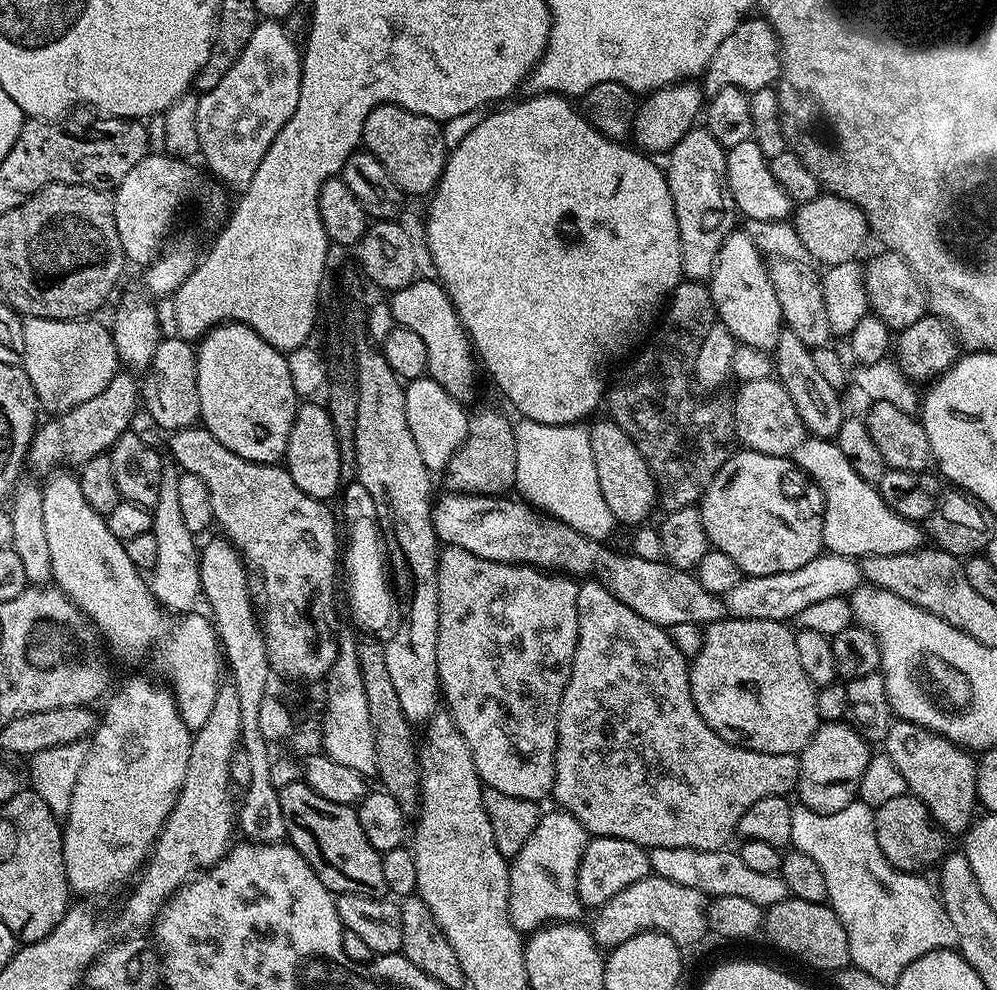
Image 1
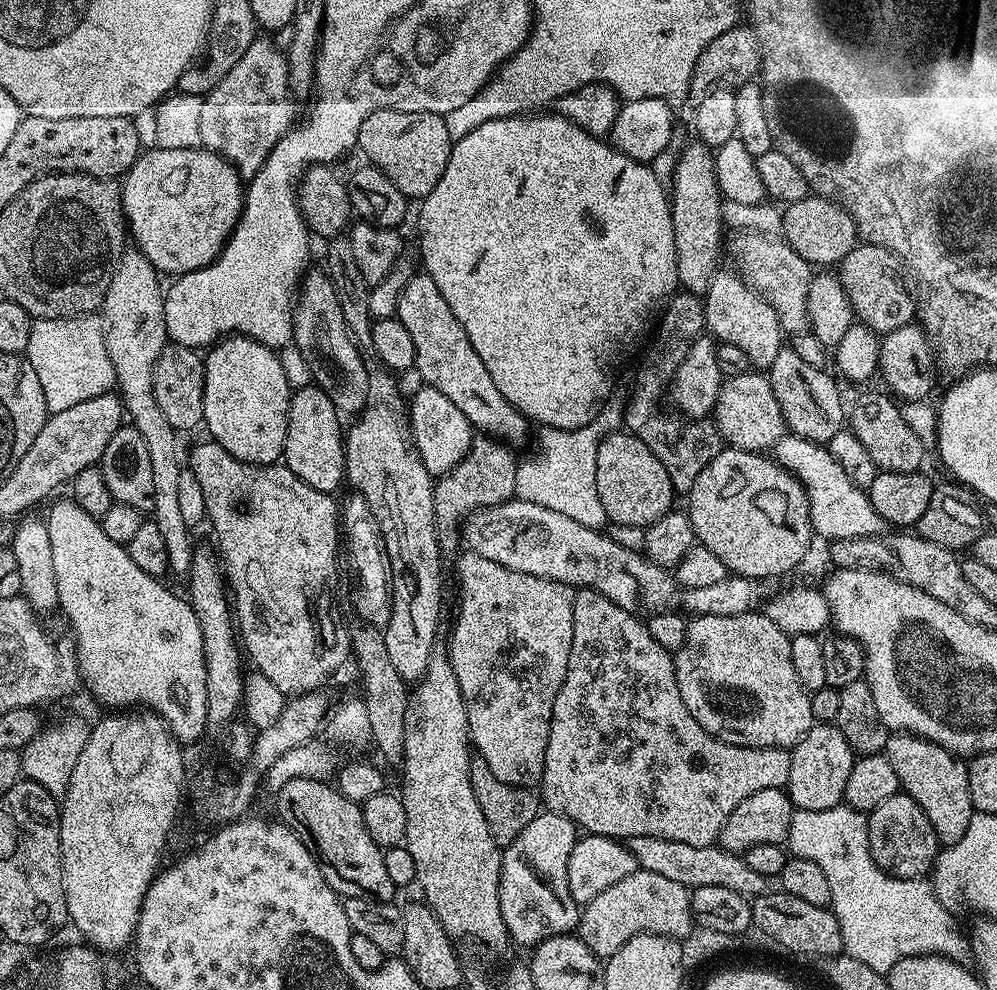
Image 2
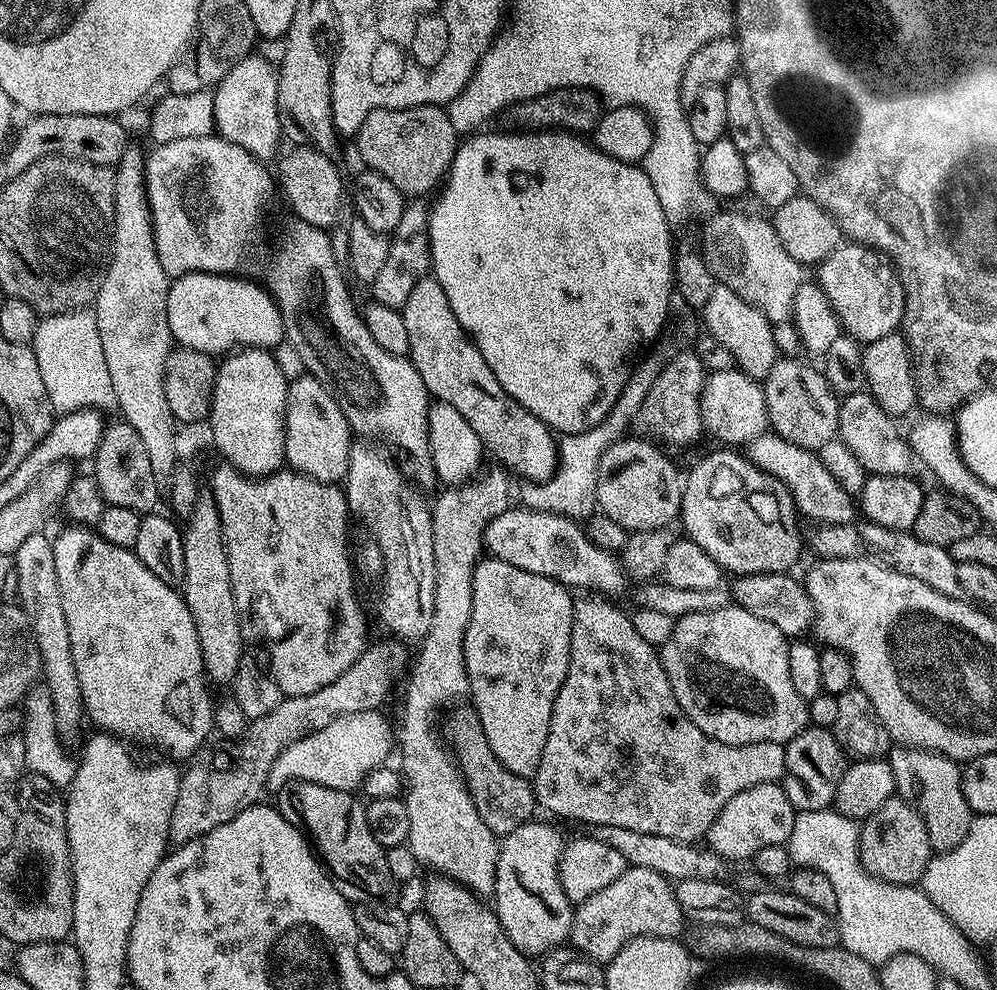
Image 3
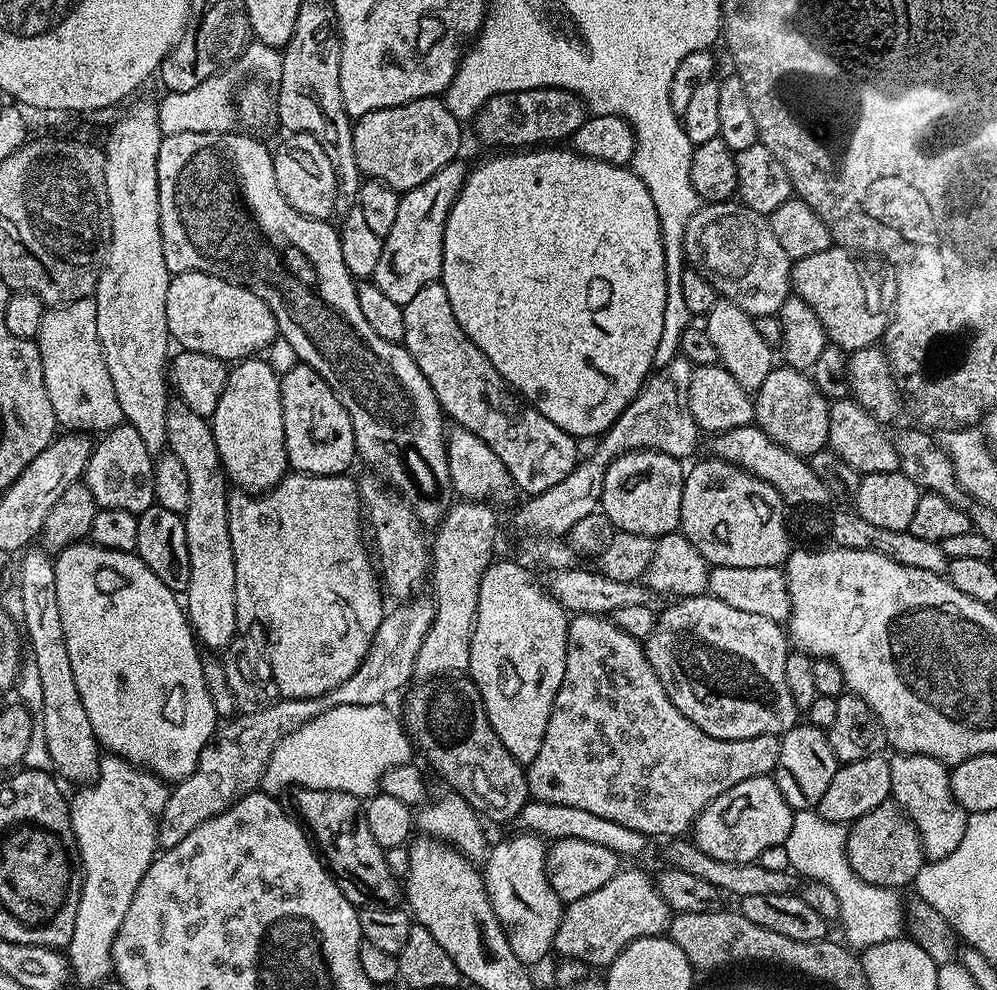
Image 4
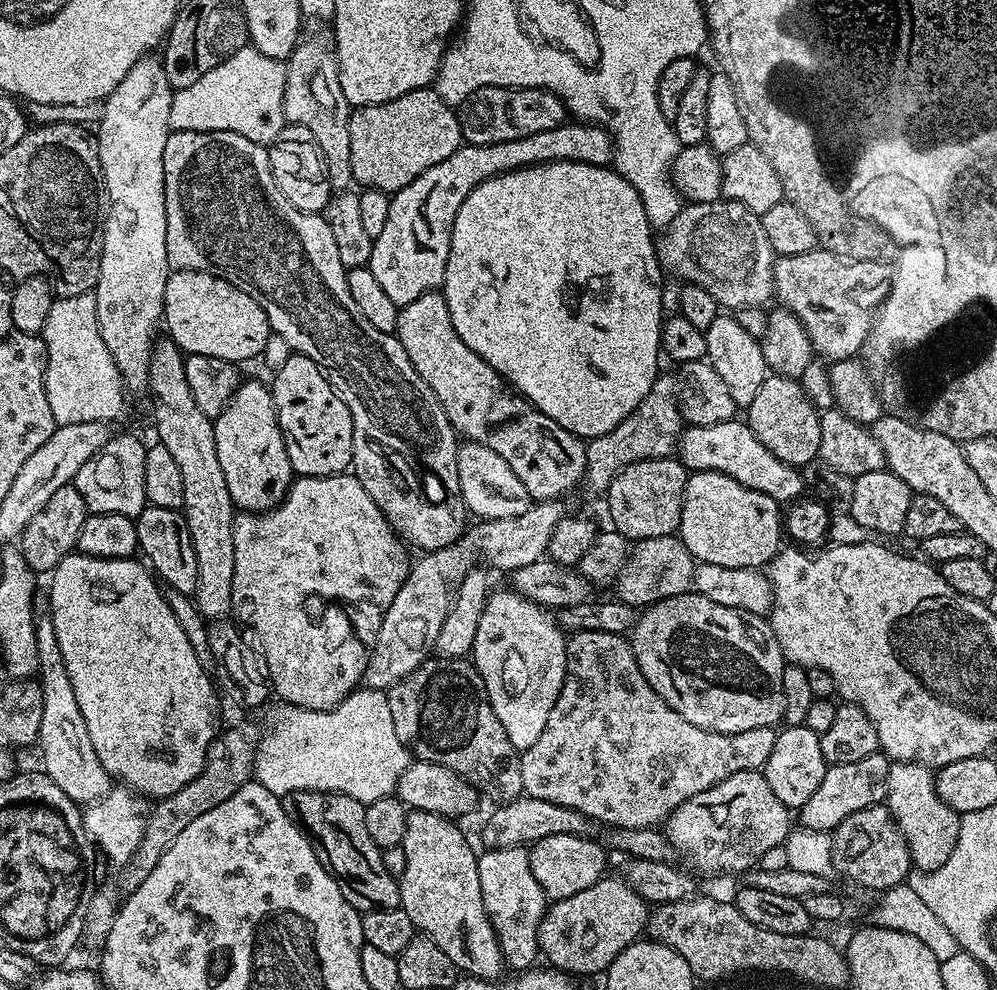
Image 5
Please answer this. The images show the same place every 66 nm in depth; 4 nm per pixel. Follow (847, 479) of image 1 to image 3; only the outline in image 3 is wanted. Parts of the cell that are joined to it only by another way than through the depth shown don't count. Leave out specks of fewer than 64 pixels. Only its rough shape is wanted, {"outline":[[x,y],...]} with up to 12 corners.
{"outline":[[771,430],[746,444],[813,525],[857,515],[819,455]]}

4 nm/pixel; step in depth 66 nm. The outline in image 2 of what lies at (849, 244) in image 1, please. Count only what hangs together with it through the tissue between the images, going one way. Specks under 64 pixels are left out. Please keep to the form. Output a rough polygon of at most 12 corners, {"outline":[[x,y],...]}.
{"outline":[[843,203],[787,205],[781,233],[805,262],[839,265],[858,243]]}

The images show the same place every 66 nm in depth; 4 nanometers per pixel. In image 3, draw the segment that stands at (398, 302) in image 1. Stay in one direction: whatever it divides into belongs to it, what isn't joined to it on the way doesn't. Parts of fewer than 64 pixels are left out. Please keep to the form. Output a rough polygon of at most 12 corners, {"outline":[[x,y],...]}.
{"outline":[[435,278],[402,311],[429,397],[524,482],[559,462],[547,424],[502,390]]}

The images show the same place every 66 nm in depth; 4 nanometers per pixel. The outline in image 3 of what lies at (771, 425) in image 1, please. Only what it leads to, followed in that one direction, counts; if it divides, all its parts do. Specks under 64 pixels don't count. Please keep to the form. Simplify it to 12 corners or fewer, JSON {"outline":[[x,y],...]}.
{"outline":[[707,373],[704,432],[743,445],[770,428],[763,383]]}

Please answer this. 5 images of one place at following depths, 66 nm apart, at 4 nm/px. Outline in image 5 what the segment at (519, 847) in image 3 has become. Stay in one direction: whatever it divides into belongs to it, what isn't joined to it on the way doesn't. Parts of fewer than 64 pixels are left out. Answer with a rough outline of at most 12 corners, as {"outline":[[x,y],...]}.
{"outline":[[529,849],[478,856],[482,902],[505,965],[540,956],[548,911]]}

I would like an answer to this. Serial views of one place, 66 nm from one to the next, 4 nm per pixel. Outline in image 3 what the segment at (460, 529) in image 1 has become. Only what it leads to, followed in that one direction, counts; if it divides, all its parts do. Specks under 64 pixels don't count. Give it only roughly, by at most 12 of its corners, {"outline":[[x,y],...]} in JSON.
{"outline":[[509,506],[489,557],[572,590],[622,591],[624,565],[575,519]]}

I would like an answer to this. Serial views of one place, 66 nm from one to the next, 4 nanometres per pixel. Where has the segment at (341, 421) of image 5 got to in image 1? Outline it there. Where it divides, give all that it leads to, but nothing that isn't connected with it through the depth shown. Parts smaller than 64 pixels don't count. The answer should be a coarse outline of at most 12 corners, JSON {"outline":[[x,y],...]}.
{"outline":[[304,402],[290,426],[286,467],[302,494],[342,488],[327,407]]}

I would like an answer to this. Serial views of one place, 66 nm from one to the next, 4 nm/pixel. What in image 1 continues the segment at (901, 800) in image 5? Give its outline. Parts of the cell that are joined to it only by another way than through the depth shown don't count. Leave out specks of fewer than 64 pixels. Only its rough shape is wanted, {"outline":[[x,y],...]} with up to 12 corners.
{"outline":[[893,719],[883,755],[945,833],[978,812],[973,753]]}

